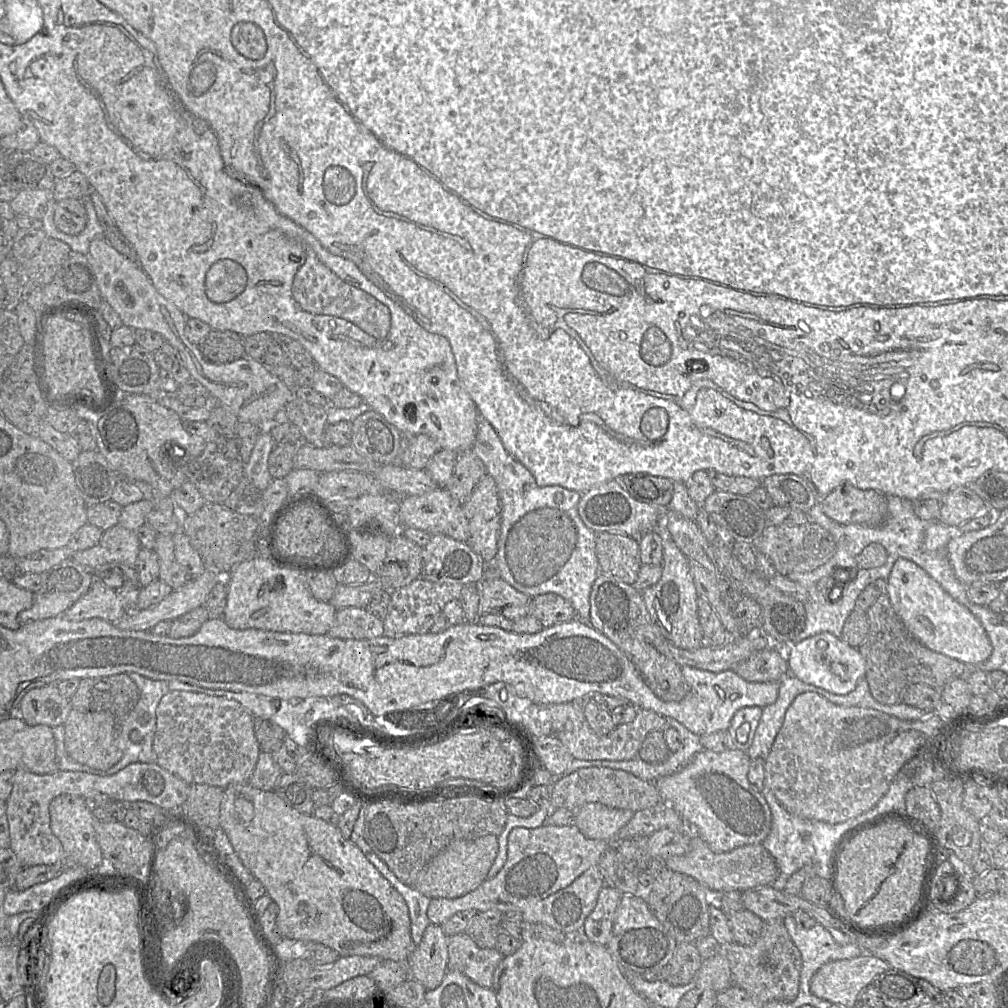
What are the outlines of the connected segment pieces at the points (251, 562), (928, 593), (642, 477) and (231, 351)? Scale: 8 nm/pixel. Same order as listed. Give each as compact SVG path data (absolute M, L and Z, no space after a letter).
M256 555L241 562L224 576L228 600L222 617L233 629L325 635L334 624L336 607L312 595L306 585L305 573L279 567L266 555Z
M898 558L886 581L886 594L894 611L922 645L964 664L978 664L990 656L992 645L979 620L916 563Z
M629 473L616 478L635 500L659 508L667 508L673 496L674 482L647 473Z
M212 329L198 347L211 363L230 363L246 355L245 337L233 331Z

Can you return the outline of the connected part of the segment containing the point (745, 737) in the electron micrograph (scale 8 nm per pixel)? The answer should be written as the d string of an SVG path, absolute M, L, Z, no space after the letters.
M759 706L743 707L734 714L727 731L735 748L748 751L762 714Z

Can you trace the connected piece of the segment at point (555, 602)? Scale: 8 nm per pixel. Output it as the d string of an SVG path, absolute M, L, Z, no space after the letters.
M554 593L531 598L528 615L539 620L544 628L576 619L575 610L571 604Z

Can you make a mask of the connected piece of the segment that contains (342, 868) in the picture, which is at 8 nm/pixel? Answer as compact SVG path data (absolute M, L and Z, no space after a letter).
M248 782L231 784L224 789L224 794L220 810L220 827L225 831L233 849L243 864L252 872L254 878L264 885L266 894L277 904L279 911L276 918L276 926L283 938L321 943L336 951L340 957L359 955L378 957L382 961L407 961L415 945L411 939L410 918L403 897L381 875L375 866L368 861L357 845L343 837L337 826L329 824L315 816L302 814L289 807L274 791L259 790Z

